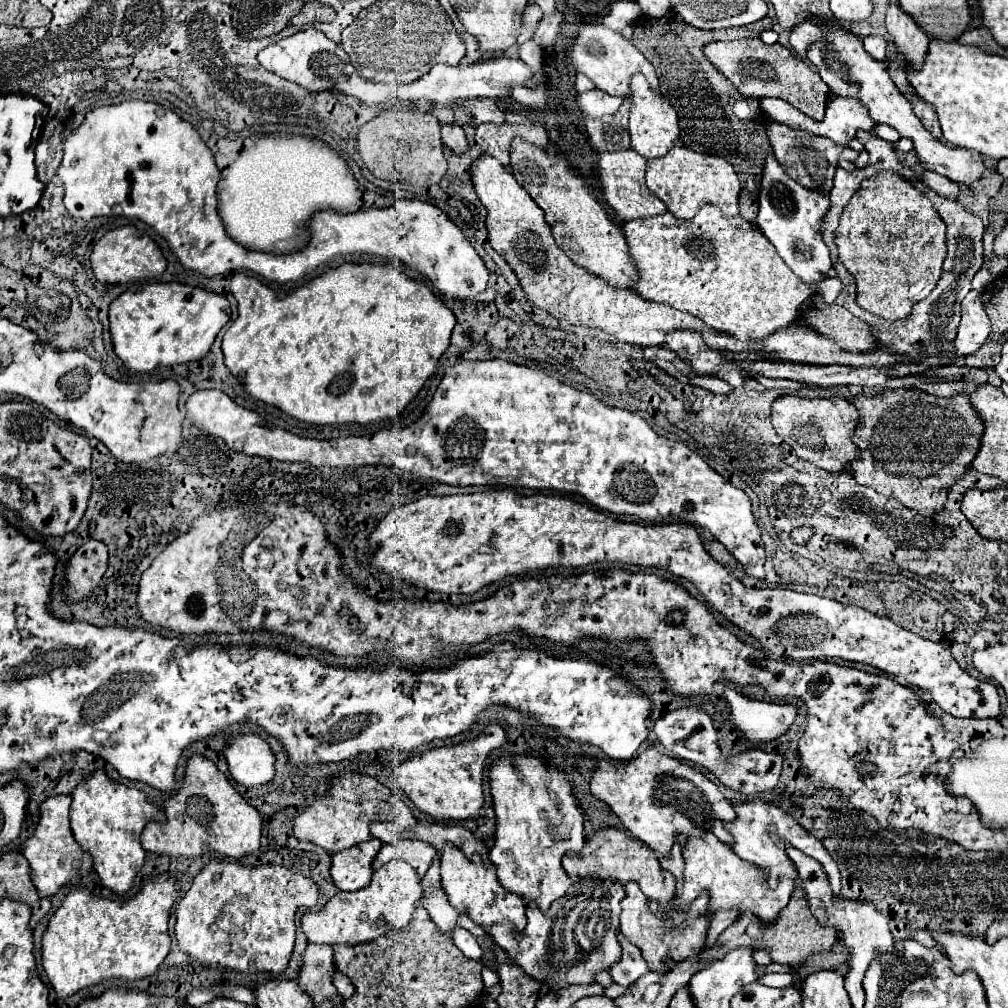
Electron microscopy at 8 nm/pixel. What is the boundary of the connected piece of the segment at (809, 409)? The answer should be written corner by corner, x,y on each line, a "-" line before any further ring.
785,394
771,404
771,418
777,434
803,460
827,472
843,470
859,454
857,446
851,442
857,426
857,408
845,398
801,398
795,394

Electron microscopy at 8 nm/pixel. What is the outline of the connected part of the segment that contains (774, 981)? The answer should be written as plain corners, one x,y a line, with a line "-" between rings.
768,973
761,975
758,982
769,987
785,988
792,985
793,976
791,973

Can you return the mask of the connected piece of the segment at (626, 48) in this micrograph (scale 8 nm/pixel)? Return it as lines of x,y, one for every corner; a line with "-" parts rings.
585,24
579,30
577,38
573,40
569,58
571,58
577,72
591,78
597,88
603,88
603,92
607,92
611,96
629,96
629,80
639,70
647,76
653,90
659,90
657,88
659,82
657,82
657,74
655,74
653,64
649,64
647,58
627,38
623,38
615,30
609,30
603,24

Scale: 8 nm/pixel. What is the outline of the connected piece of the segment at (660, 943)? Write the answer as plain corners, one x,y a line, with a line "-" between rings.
627,882
625,892
627,896
621,902
621,908
623,908
621,910
621,932
631,944
635,944
641,950
645,962
649,964
649,970
665,972
667,968
673,968
681,960
703,950
707,928
709,928
709,916
707,916
709,914
709,894
707,892
703,892
699,898
695,898
689,904
687,920
683,924
673,924
671,928
667,928
667,924
661,922
659,916
649,910
649,900
645,898
637,882

